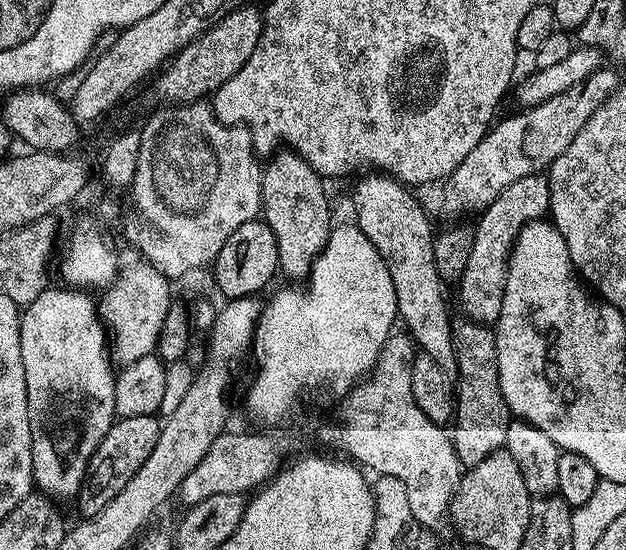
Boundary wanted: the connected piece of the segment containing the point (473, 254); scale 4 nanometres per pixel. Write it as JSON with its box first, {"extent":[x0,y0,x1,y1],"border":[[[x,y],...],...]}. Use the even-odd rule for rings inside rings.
{"extent":[457,173,550,325],"border":[[[536,173],[518,178],[478,216],[479,223],[474,224],[475,240],[469,253],[469,262],[465,265],[465,273],[457,281],[459,303],[463,306],[462,314],[466,318],[488,325],[494,324],[499,318],[501,301],[505,297],[507,262],[511,250],[515,248],[515,238],[526,223],[544,218],[550,205],[547,176]]]}

